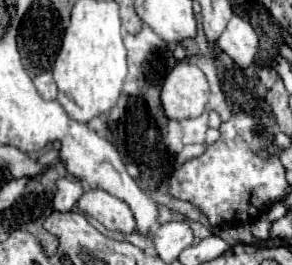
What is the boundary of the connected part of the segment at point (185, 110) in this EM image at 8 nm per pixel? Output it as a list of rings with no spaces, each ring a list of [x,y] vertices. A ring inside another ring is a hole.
[[[187,61],[177,63],[175,69],[167,75],[161,91],[165,115],[175,121],[199,117],[205,111],[207,101],[209,101],[209,83],[203,71]]]

